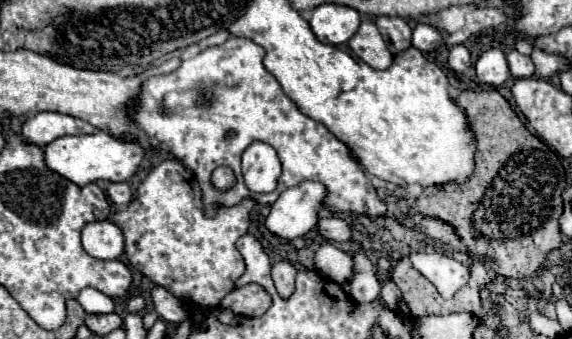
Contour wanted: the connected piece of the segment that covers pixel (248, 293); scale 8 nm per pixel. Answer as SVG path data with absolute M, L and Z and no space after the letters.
M246 284L226 294L226 298L220 302L220 308L240 316L262 316L270 304L272 300L264 288L258 288L258 284Z

